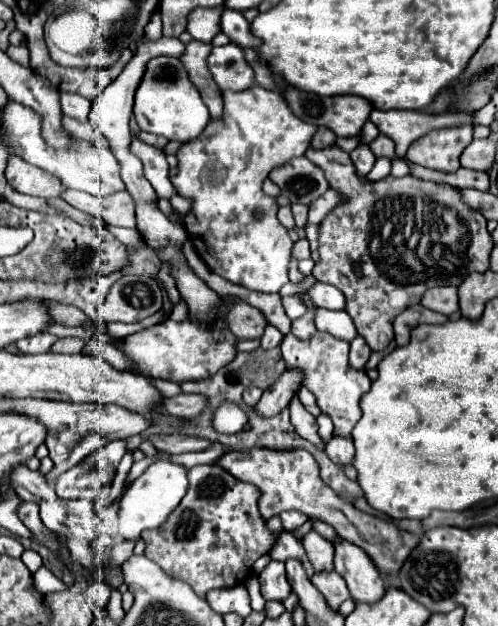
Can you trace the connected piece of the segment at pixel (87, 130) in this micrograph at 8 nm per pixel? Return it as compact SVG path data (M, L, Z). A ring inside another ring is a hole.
M63 114L64 127L78 138L91 141L94 138L94 129L89 121L78 121Z

